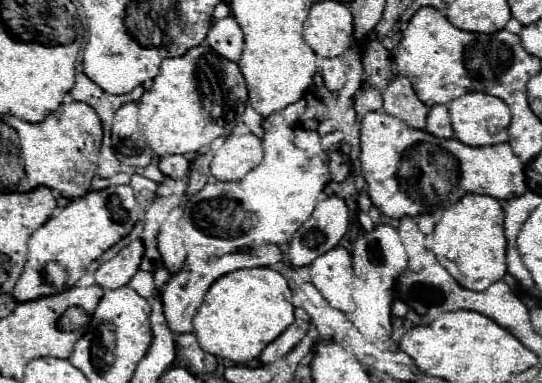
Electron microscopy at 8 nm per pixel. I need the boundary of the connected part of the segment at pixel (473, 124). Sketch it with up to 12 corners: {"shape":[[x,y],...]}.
{"shape":[[466,93],[450,103],[452,127],[466,145],[508,141],[502,99]]}

